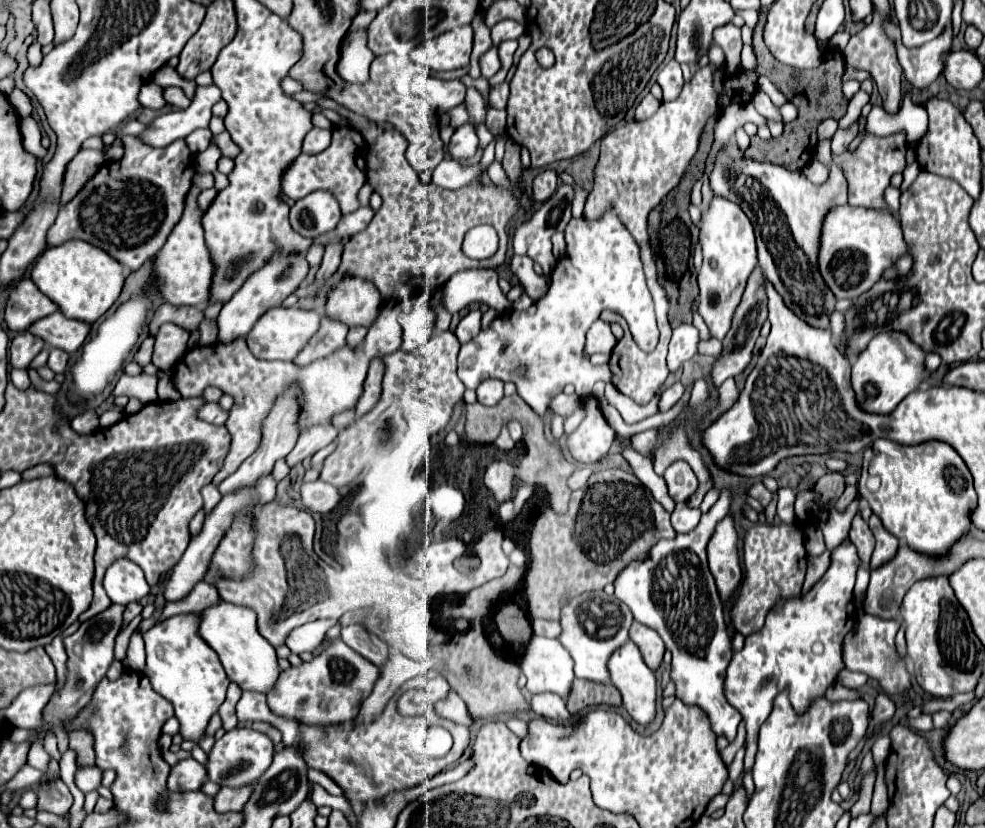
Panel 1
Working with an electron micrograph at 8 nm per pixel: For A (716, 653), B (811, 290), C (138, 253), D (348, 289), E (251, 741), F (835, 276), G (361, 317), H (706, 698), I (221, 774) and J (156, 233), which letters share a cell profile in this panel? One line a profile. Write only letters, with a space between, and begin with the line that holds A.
A H
B
C J
D G
E I
F

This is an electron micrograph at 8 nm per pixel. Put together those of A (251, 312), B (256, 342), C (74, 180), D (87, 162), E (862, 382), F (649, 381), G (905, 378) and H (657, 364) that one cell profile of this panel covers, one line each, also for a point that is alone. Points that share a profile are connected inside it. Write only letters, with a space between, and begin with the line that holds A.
A
B
C D
E G
F H

